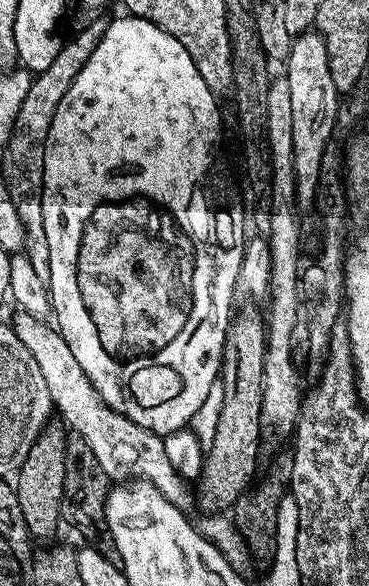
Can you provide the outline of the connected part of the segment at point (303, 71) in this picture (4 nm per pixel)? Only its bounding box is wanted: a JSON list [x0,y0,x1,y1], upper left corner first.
[284,31,340,209]

